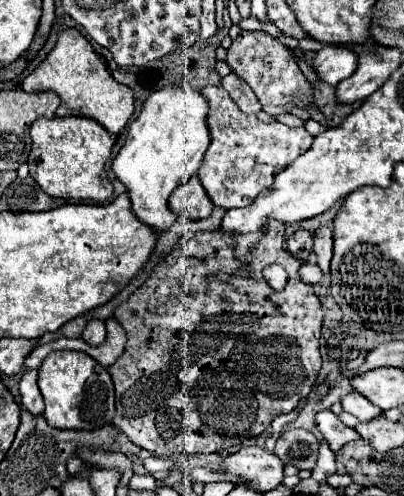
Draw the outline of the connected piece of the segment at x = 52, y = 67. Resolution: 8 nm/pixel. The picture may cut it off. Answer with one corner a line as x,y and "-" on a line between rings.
64,29
60,33
56,47
48,53
46,61
42,61
22,81
22,89
58,93
60,95
60,107
56,111
58,117
66,117
66,115
92,117
112,135
118,135
134,113
134,91
112,79
102,57
94,53
90,41
78,29

